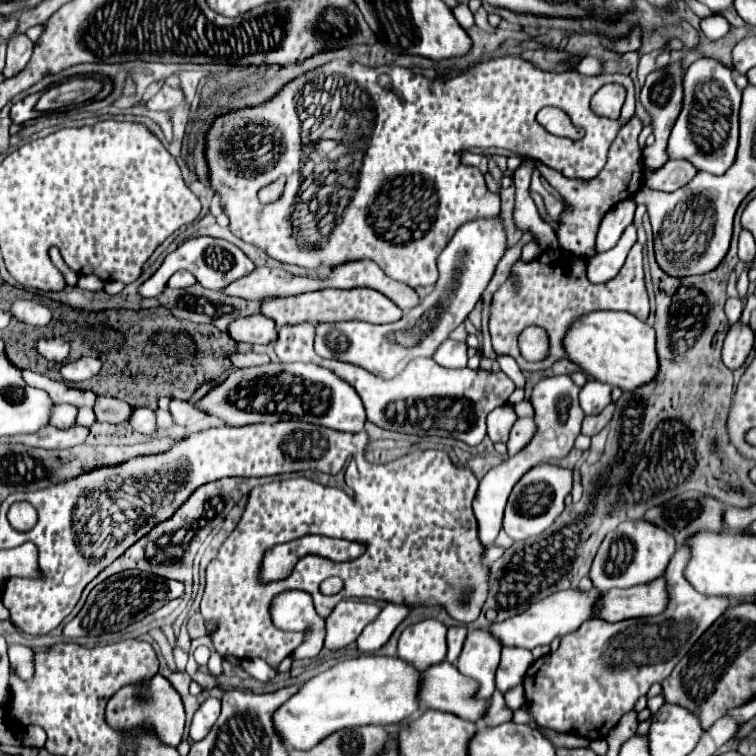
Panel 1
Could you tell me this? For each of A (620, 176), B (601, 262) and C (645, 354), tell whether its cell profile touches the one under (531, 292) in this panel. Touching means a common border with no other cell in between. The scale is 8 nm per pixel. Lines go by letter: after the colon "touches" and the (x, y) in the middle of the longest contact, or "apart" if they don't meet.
A: touches (572, 254)
B: touches (612, 277)
C: touches (596, 311)

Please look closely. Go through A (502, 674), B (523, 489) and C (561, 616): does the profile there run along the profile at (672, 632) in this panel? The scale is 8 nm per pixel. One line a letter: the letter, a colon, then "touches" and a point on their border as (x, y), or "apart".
A: touches (526, 671)
B: apart
C: touches (579, 626)

